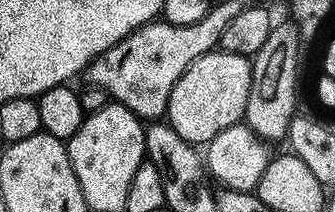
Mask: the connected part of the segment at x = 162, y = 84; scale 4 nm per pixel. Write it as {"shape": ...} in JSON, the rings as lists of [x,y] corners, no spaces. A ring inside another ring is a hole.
{"shape":[[[158,18],[142,28],[135,29],[130,36],[122,38],[118,44],[108,48],[103,55],[96,56],[85,69],[84,79],[89,79],[88,83],[92,87],[104,90],[116,103],[127,106],[136,116],[140,116],[142,121],[156,121],[168,113],[171,90],[177,79],[187,70],[187,66],[191,66],[191,62],[195,62],[195,58],[199,58],[206,52],[205,27],[204,23],[176,25]]]}

